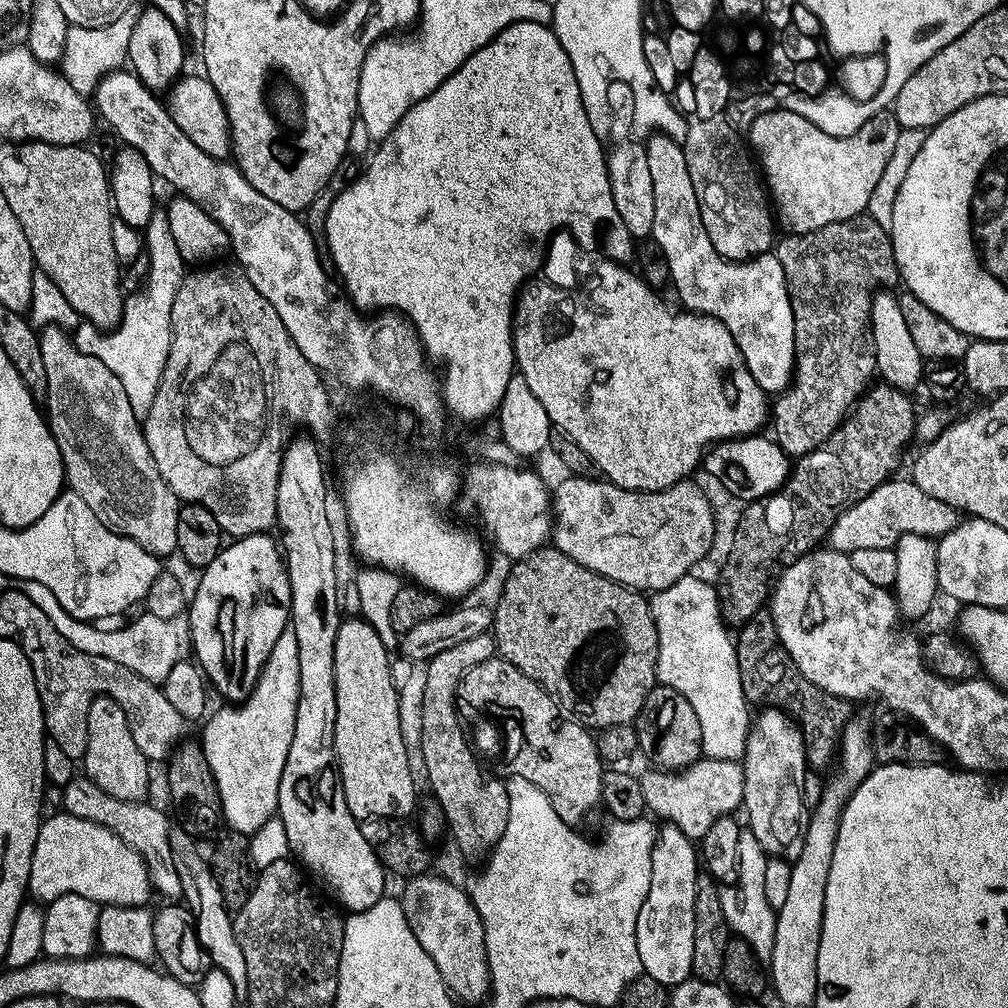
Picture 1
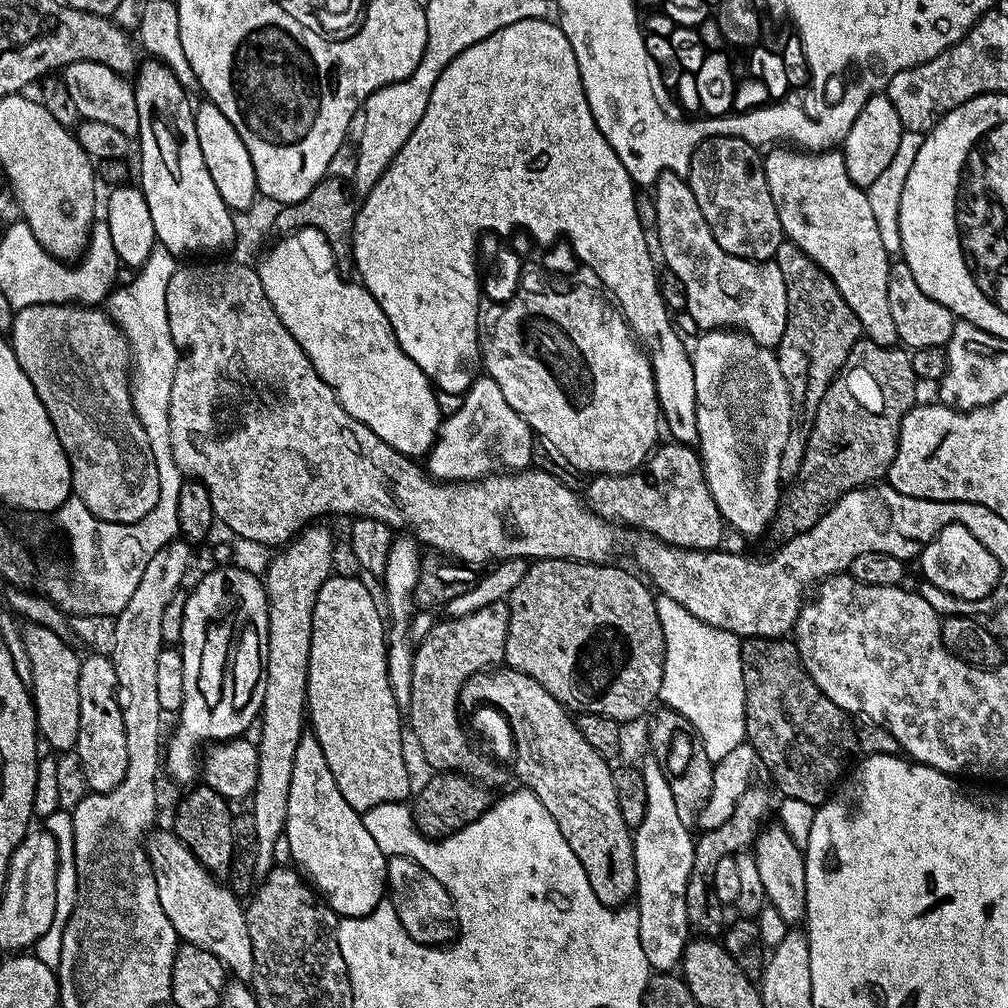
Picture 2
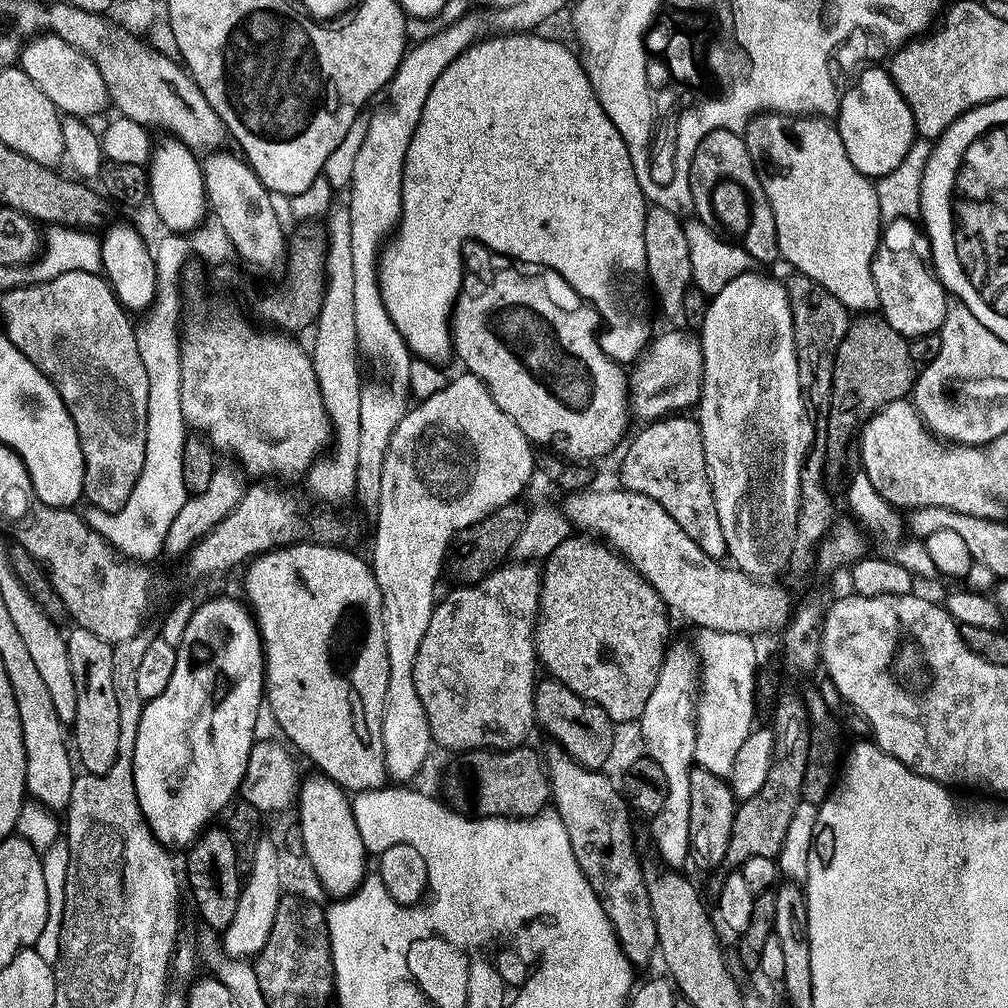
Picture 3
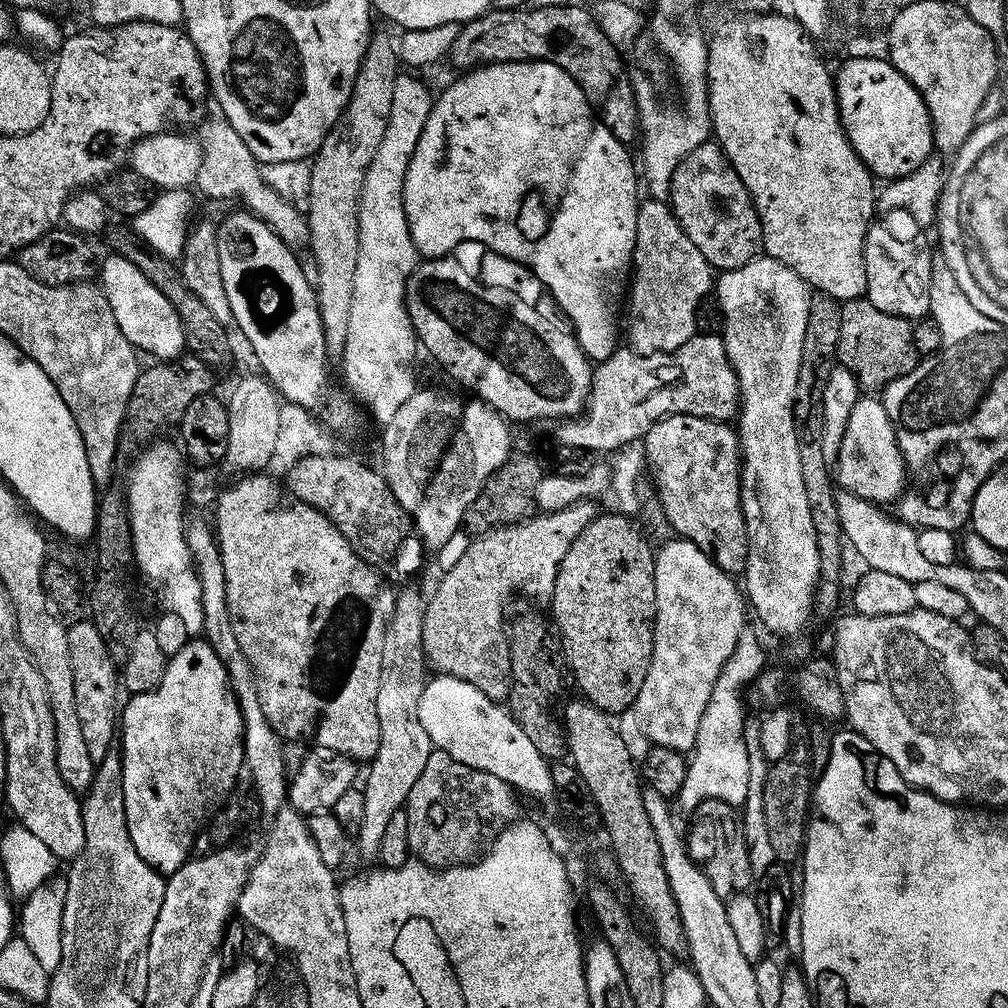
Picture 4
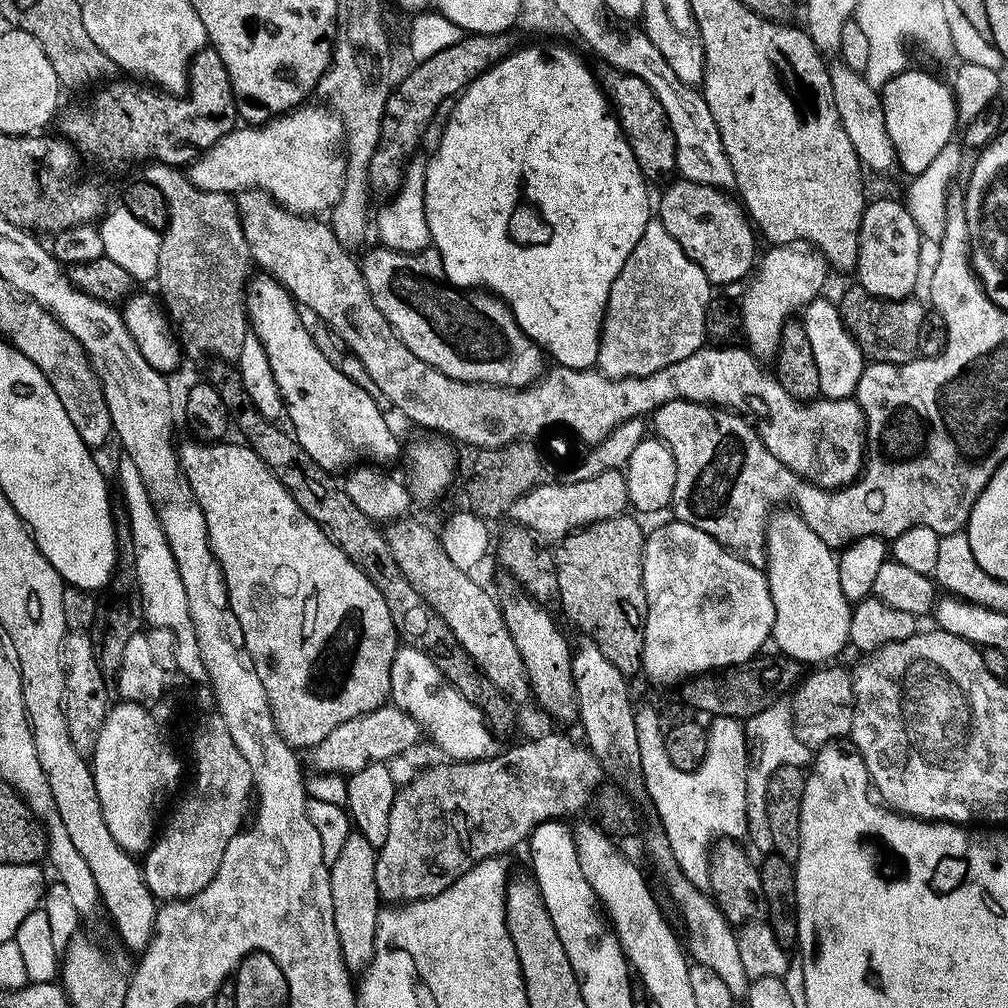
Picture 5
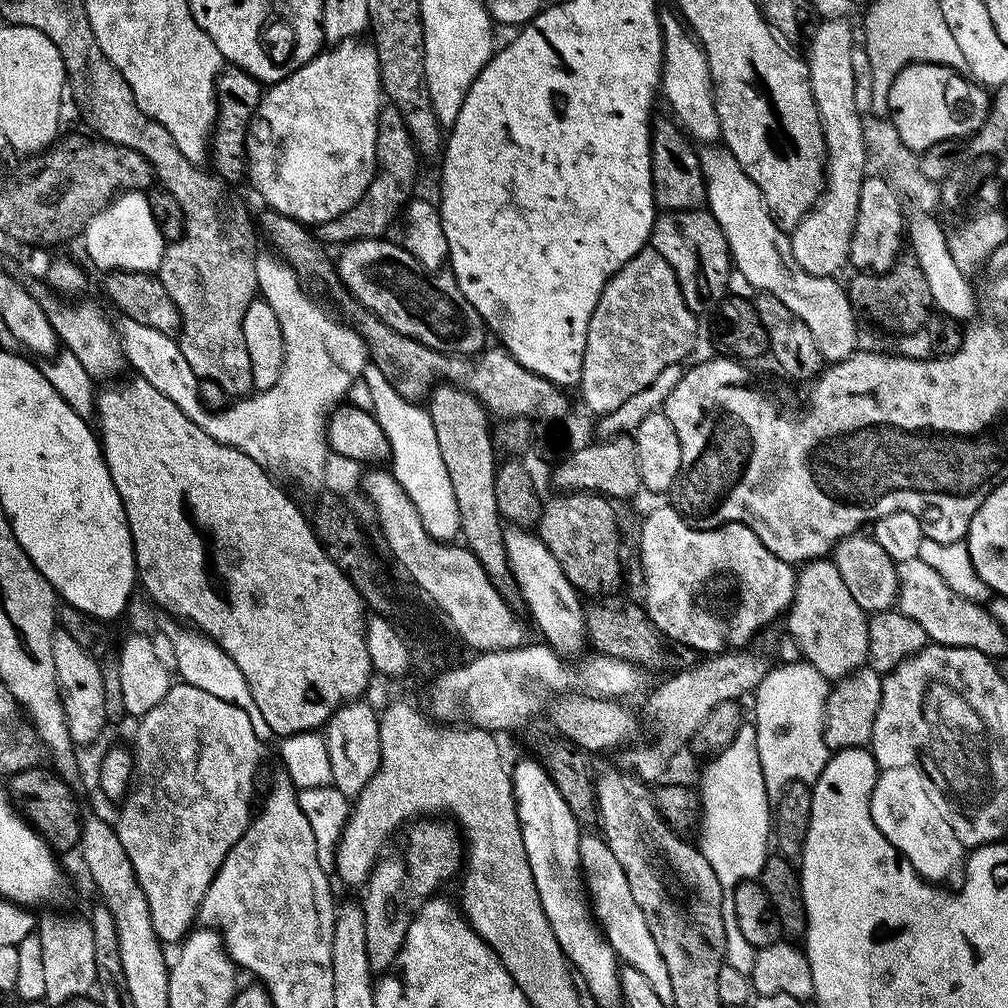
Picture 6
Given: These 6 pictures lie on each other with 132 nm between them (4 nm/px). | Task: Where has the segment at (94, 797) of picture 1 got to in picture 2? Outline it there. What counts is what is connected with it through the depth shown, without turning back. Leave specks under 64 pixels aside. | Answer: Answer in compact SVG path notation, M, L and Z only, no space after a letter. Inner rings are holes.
M169 829L153 831L146 842L148 860L151 862L155 885L158 886L158 902L166 913L166 918L174 926L177 937L185 943L198 946L214 954L237 980L251 981L253 976L253 947L250 945L250 934L246 927L244 906L238 902L239 897L227 885L219 882L209 872L173 831Z

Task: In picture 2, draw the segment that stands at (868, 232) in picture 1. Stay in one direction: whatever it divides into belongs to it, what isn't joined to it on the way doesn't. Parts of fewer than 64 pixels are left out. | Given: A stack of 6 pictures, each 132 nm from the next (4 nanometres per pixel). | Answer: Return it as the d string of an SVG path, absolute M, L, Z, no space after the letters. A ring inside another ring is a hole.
M791 242L780 244L774 257L774 263L778 266L778 270L782 270L782 278L786 282L786 298L788 299L786 330L774 351L780 363L782 378L788 383L788 389L792 395L792 414L794 417L790 438L786 442L786 450L782 452L780 470L784 474L794 474L800 469L804 461L804 455L808 449L808 435L812 433L812 423L816 420L818 406L822 402L826 390L832 385L836 373L844 367L846 358L852 353L856 343L862 339L862 329L854 310L850 310L850 306L846 306L846 298L842 298L838 286L834 286L831 278L800 247Z

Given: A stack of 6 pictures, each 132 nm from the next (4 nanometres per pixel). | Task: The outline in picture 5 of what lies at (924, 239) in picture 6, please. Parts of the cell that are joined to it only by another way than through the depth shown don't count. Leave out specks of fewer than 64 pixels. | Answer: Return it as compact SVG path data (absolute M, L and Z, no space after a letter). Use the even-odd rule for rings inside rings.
M836 60L829 65L831 74L831 94L834 96L834 106L842 121L842 128L849 135L861 163L876 172L888 172L897 167L896 151L886 133L885 112L881 105L879 91L870 86L863 73L849 68L844 61Z

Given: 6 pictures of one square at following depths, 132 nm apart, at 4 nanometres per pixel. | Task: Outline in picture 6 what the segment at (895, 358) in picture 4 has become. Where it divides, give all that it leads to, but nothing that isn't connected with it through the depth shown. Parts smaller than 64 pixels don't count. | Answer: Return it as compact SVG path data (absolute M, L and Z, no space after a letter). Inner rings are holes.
M914 255L897 256L895 266L887 268L885 272L857 271L855 275L852 281L847 281L846 291L848 301L857 313L865 312L874 323L892 332L919 333L925 327L934 307L926 276Z

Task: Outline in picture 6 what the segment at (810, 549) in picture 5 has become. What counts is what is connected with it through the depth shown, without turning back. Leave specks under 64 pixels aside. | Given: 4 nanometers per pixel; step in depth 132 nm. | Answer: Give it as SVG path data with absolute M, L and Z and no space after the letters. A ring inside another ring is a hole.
M828 558L809 560L796 572L796 589L792 594L792 603L786 613L788 632L794 643L800 647L805 661L822 673L825 680L835 682L859 672L868 660L868 616L854 602L850 590L846 588L842 576L833 561Z

